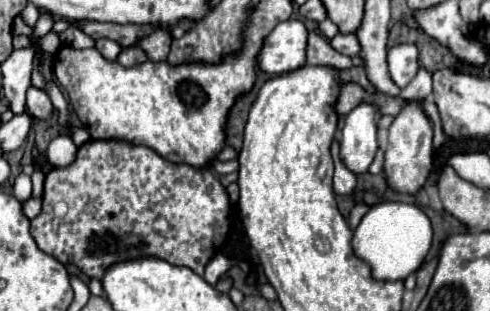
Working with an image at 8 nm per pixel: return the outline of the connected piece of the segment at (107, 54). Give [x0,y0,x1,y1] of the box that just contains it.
[94,39,126,61]

